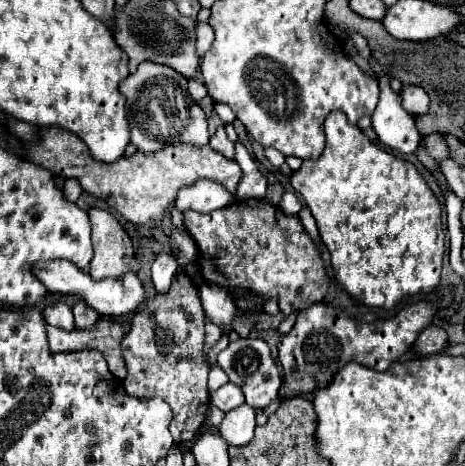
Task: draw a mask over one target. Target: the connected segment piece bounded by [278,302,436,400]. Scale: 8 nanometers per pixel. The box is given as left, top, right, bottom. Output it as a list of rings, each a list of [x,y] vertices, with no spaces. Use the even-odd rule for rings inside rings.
[[[428,302],[406,306],[396,318],[378,320],[372,324],[354,324],[354,318],[338,312],[330,304],[312,304],[300,310],[292,330],[278,342],[278,360],[284,376],[280,386],[280,398],[290,400],[298,394],[312,394],[318,388],[326,388],[334,374],[348,362],[358,362],[374,370],[386,370],[392,362],[406,356],[418,332],[430,326],[436,308]]]

